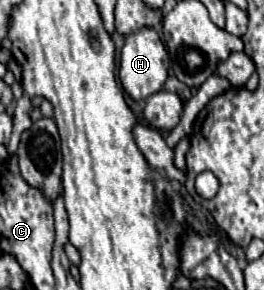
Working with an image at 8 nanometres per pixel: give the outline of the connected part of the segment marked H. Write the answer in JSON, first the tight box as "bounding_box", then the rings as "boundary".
{"bounding_box":[120,27,170,101],"boundary":[[[142,27],[138,33],[128,35],[126,43],[122,47],[122,53],[120,53],[120,81],[122,81],[124,91],[134,101],[142,101],[142,99],[148,99],[150,95],[158,93],[166,83],[168,63],[170,63],[170,57],[166,53],[166,47],[162,45],[162,41],[154,29]]]}

